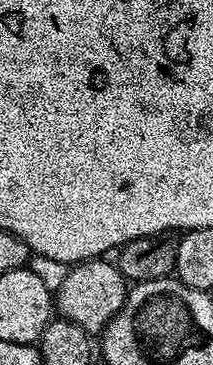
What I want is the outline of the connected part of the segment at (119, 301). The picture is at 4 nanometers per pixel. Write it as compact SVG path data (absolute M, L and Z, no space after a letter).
M105 257L92 258L89 262L71 265L62 278L58 290L56 286L57 317L67 318L72 324L84 328L91 336L101 335L108 323L114 319L116 312L126 299L128 281L113 261Z

